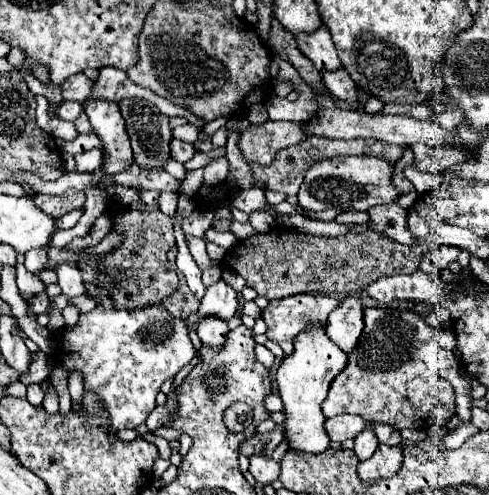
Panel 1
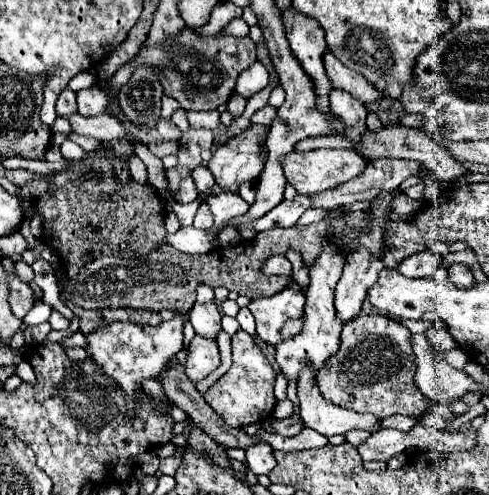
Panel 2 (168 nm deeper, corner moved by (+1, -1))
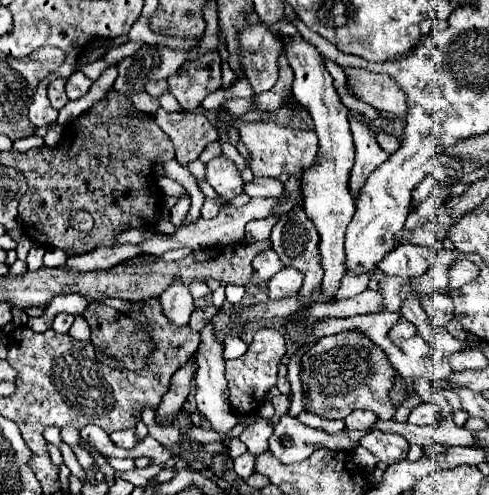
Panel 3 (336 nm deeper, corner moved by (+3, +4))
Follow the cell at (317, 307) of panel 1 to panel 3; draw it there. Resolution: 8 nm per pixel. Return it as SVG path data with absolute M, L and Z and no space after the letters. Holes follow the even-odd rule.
M285 266L283 270L279 270L267 284L269 288L269 298L277 300L283 296L295 296L299 292L303 284L303 274L297 268L289 268Z

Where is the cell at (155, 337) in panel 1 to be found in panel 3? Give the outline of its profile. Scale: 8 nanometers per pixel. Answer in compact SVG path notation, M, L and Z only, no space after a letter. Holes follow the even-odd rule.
M175 280L161 296L159 296L165 316L171 320L171 324L175 326L185 326L189 324L189 316L195 310L193 306L193 298L189 294L187 284L183 284L181 280Z

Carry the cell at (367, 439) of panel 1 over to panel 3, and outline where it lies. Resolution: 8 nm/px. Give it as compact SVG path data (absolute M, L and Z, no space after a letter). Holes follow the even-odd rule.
M355 410L345 418L345 424L349 430L365 430L371 428L375 422L375 414L371 410Z

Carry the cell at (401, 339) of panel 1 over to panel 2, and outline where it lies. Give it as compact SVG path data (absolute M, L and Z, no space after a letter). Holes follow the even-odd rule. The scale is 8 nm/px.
M359 315L349 321L341 333L339 351L317 373L321 395L337 407L357 413L373 413L383 419L389 415L423 417L433 401L425 397L415 383L415 353L411 347L413 333L399 321L381 315Z

